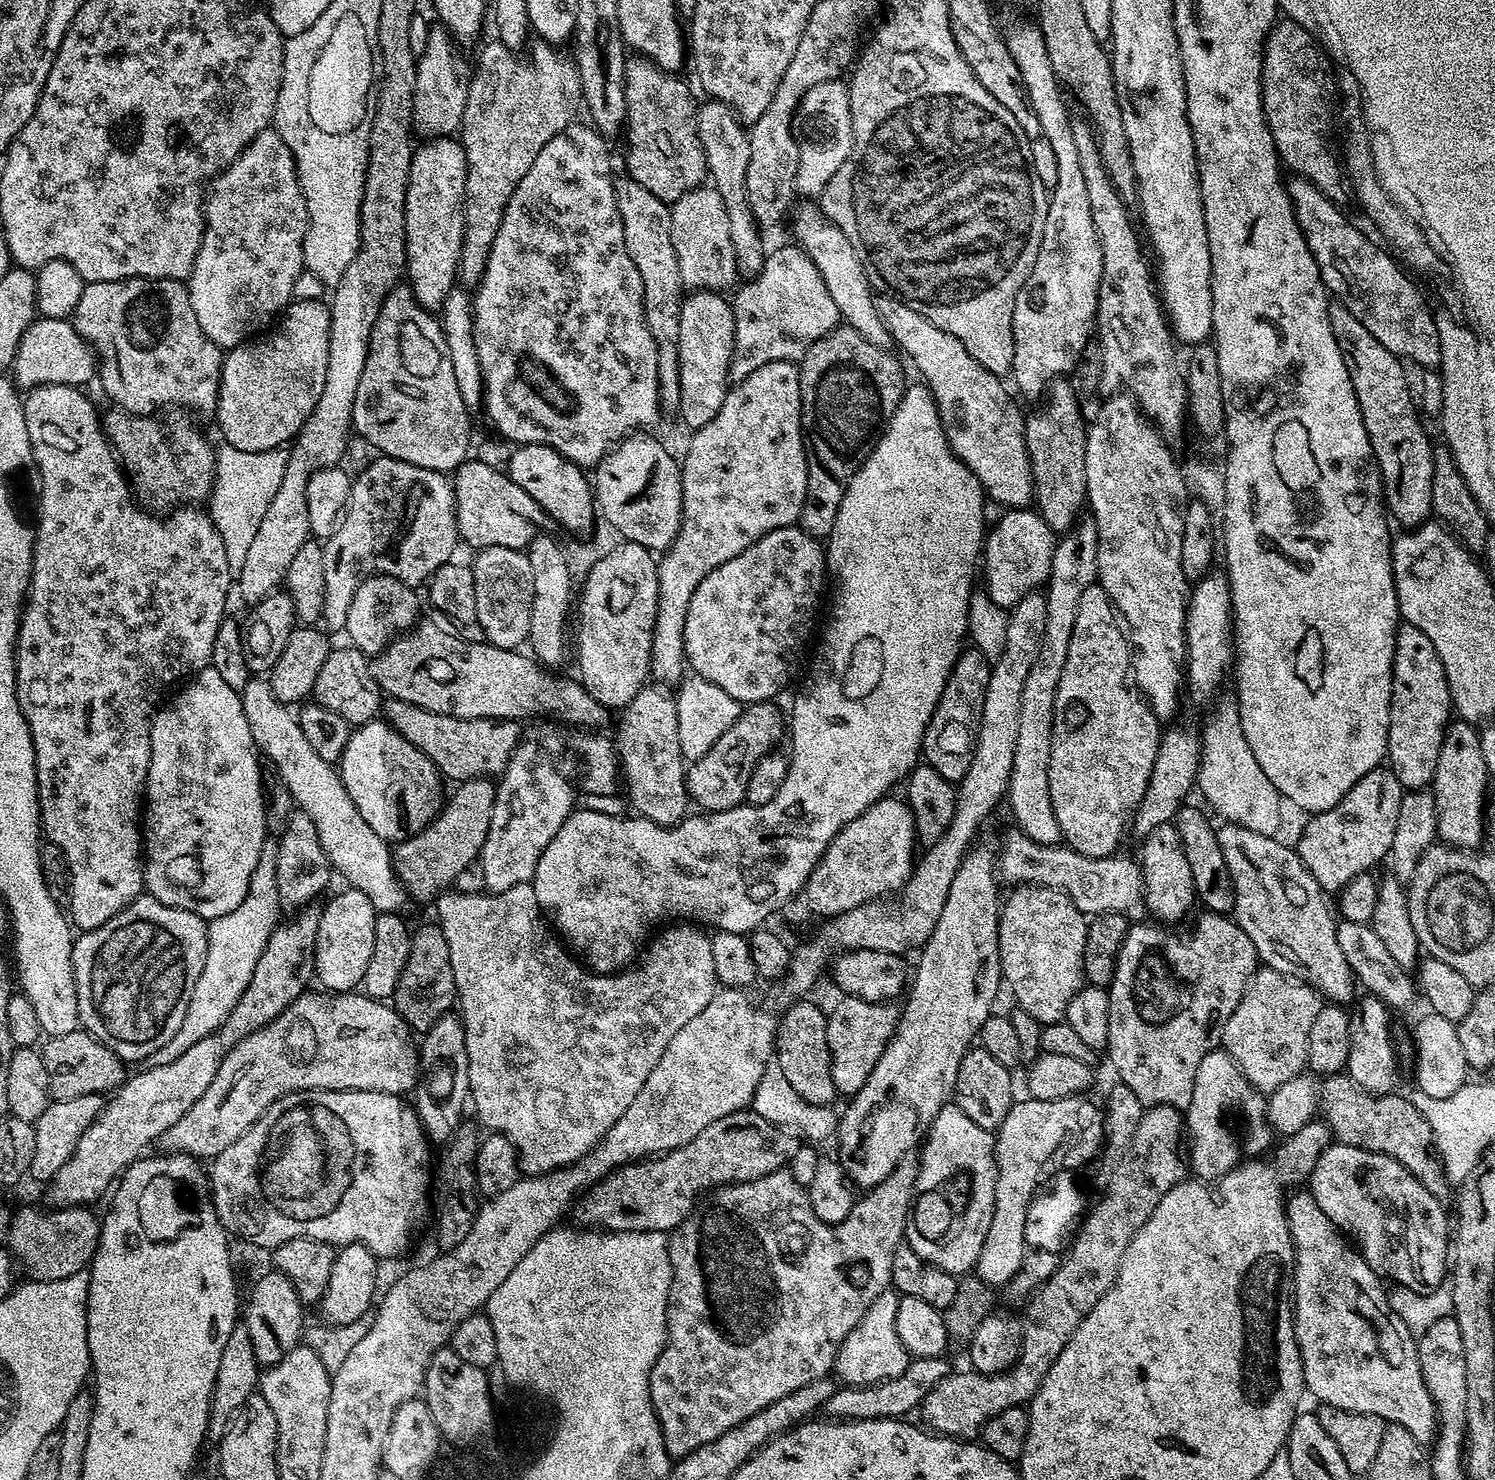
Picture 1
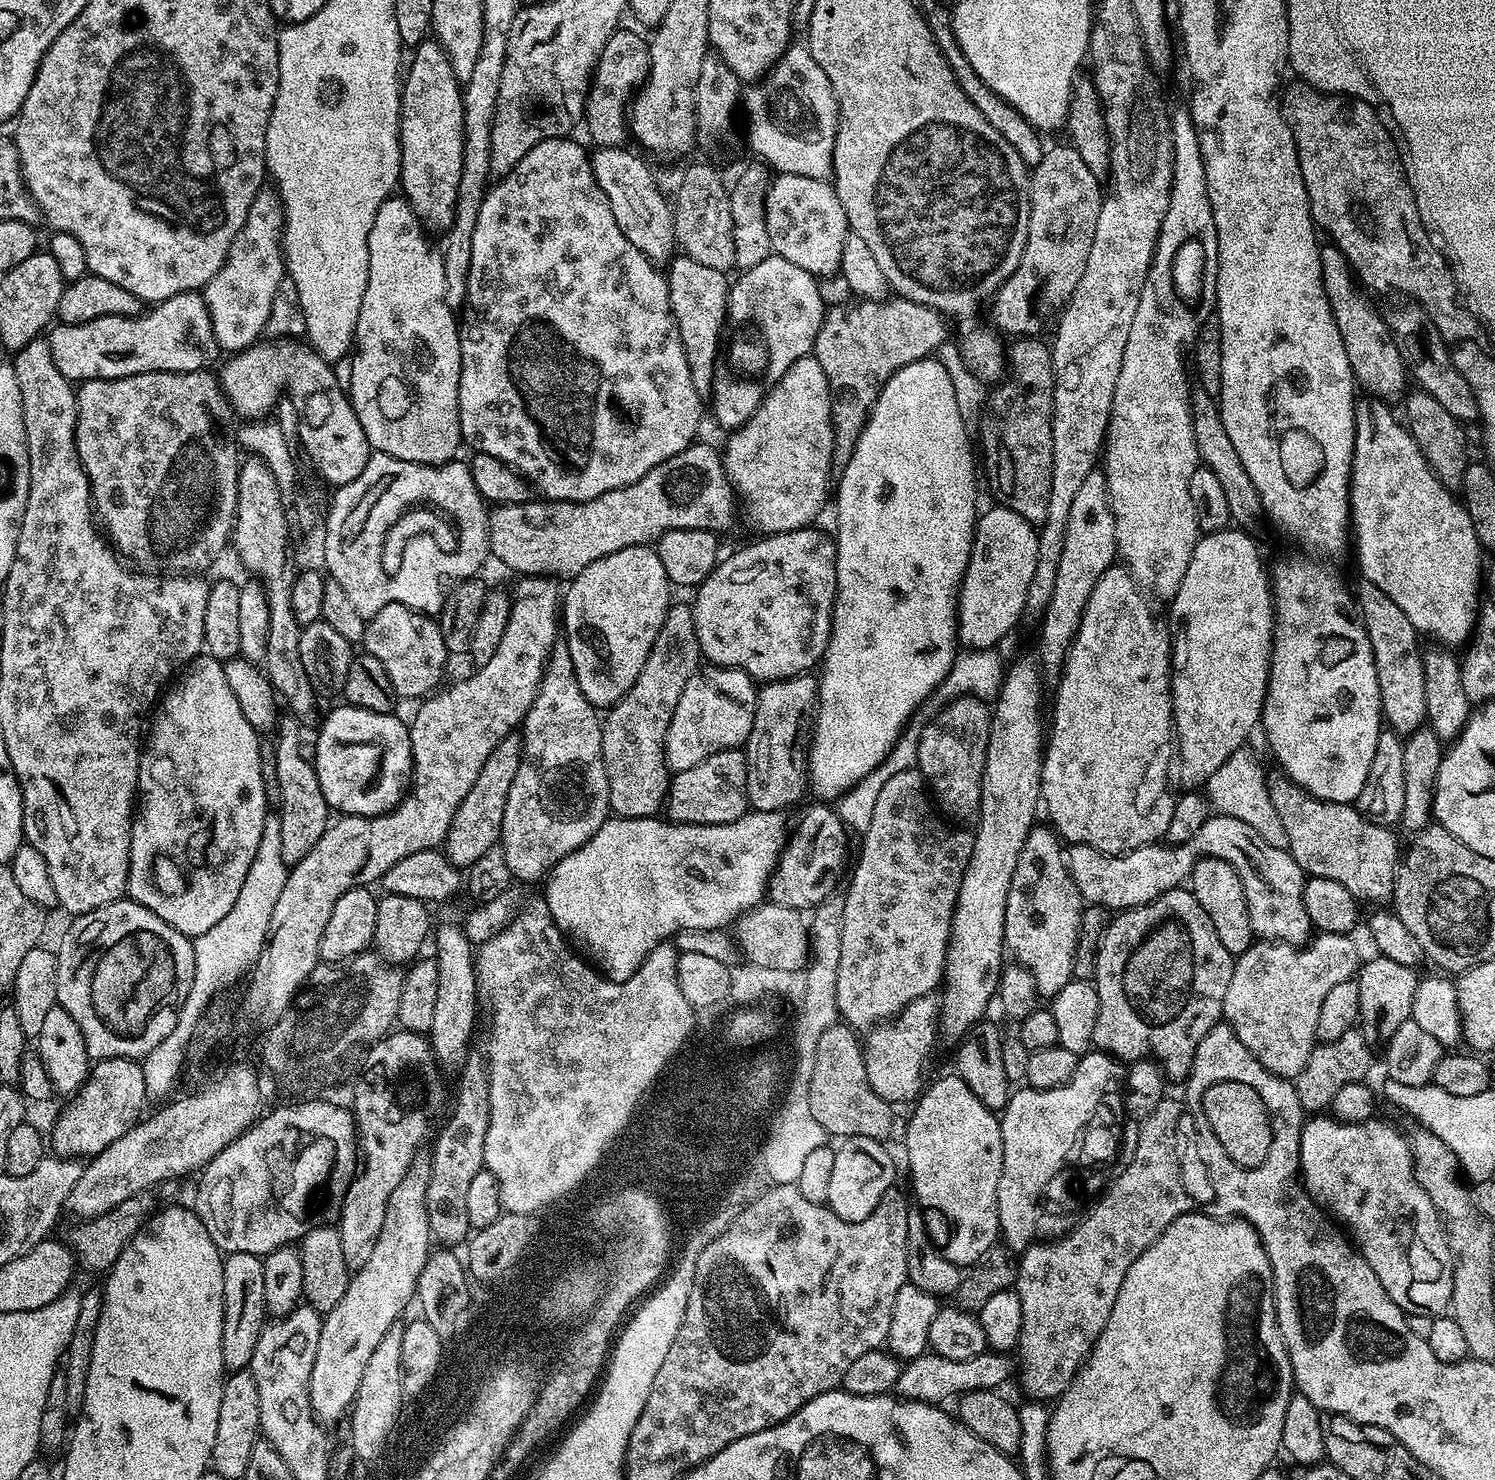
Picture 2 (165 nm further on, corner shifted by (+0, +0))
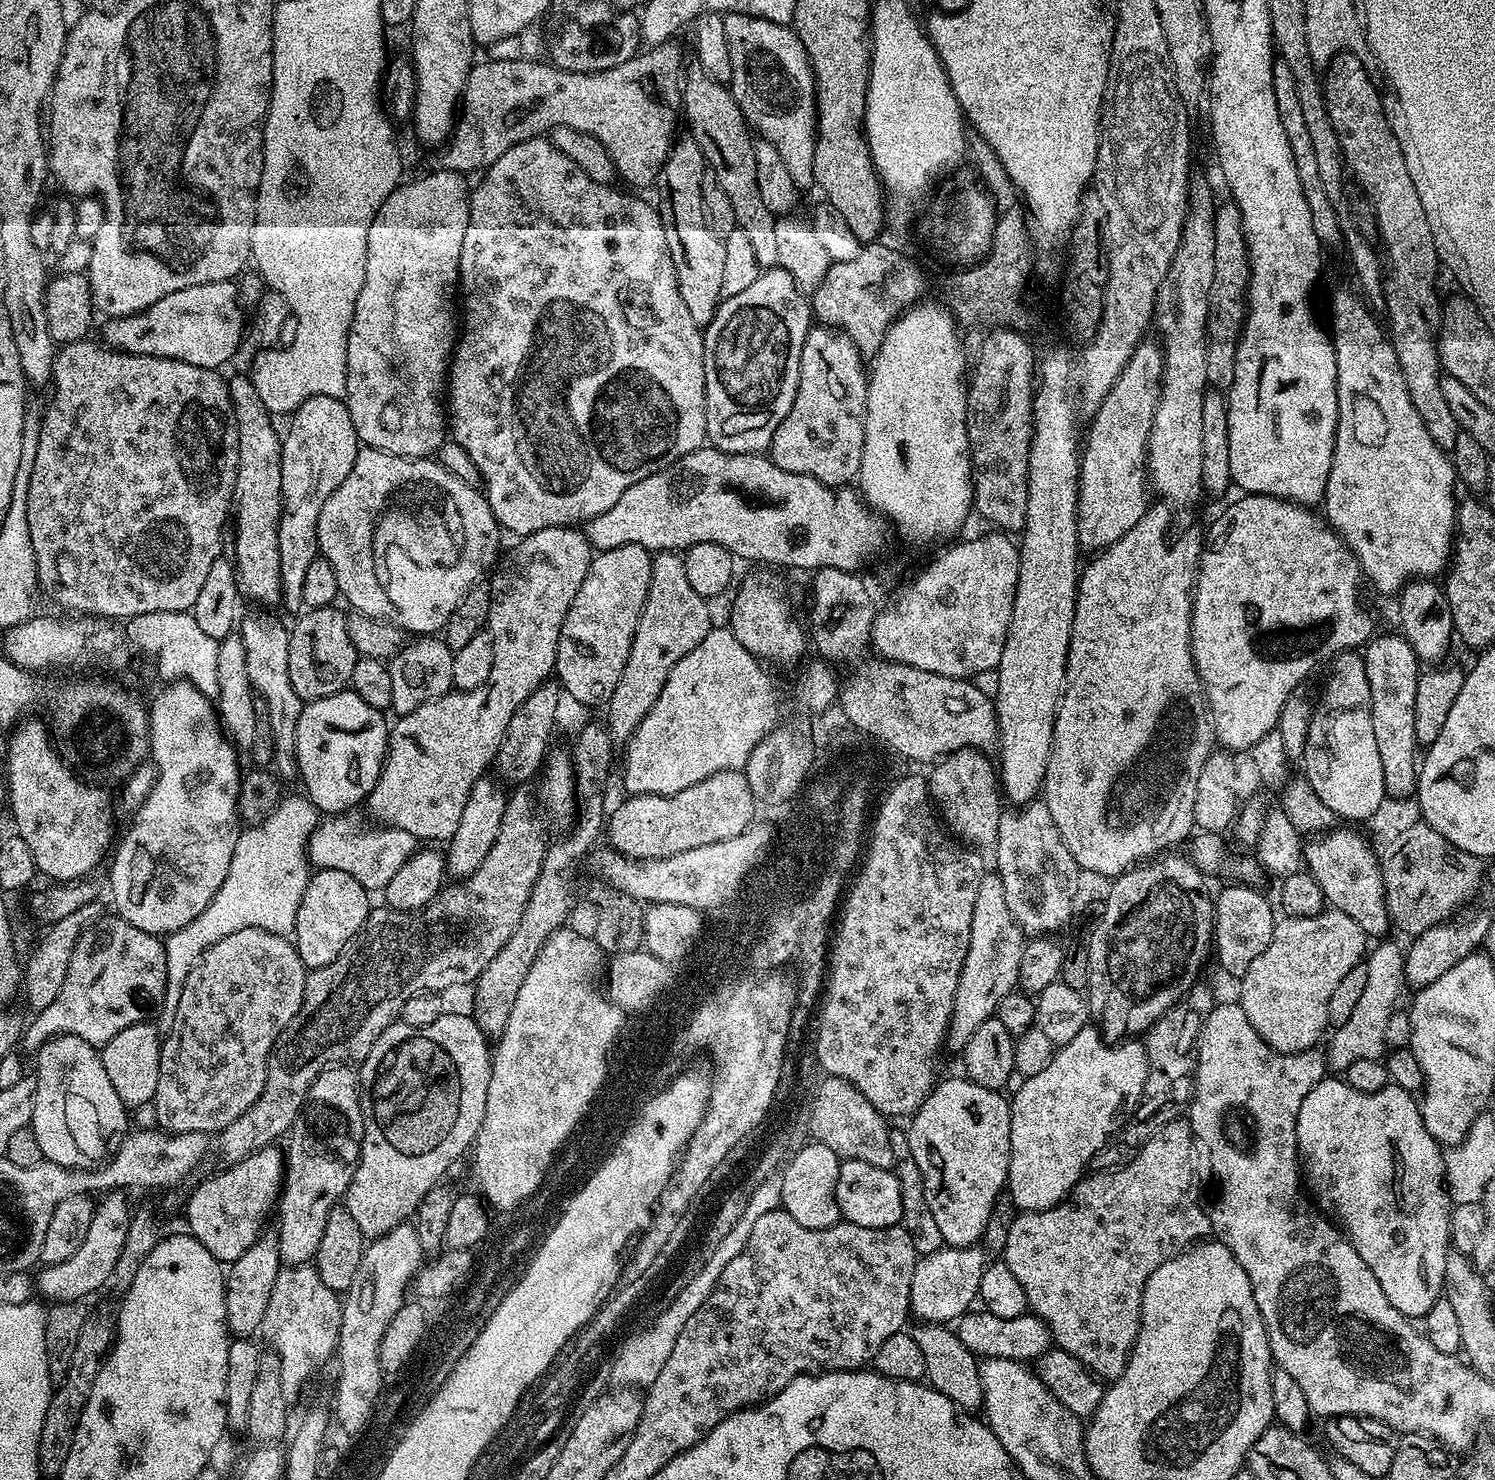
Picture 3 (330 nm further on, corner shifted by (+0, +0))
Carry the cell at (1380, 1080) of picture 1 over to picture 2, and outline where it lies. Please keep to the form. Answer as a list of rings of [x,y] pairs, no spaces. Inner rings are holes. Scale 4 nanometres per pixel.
[[[1379,954],[1373,957],[1373,960],[1365,959],[1361,963],[1355,979],[1358,982],[1360,1003],[1358,1024],[1369,1044],[1376,1046],[1388,1041],[1394,1034],[1394,1030],[1402,1026],[1402,1022],[1412,1018],[1414,994],[1418,990],[1422,976],[1416,968],[1402,966],[1402,962],[1394,962]]]

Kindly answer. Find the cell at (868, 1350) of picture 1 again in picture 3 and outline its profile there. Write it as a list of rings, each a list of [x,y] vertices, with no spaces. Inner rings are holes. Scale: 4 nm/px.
[[[943,1246],[937,1252],[921,1255],[916,1261],[914,1278],[910,1282],[911,1315],[926,1324],[948,1326],[959,1321],[960,1317],[977,1303],[985,1267],[986,1252],[980,1246]]]

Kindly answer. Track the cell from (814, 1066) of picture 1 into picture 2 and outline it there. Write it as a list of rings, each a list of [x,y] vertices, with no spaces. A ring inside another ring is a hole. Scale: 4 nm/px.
[[[837,1022],[822,1034],[821,1041],[818,1042],[817,1061],[814,1062],[814,1074],[810,1079],[808,1111],[828,1132],[829,1137],[861,1136],[883,1141],[892,1128],[894,1108],[884,1099],[878,1098],[878,1094],[870,1086],[870,1082],[866,1078],[864,1049],[861,1041],[859,1039],[856,1041],[855,1035],[857,1036],[857,1033],[843,1022]]]

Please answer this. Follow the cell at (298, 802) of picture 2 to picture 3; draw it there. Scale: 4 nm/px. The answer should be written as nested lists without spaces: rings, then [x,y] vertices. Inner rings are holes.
[[[256,610],[253,616],[245,615],[238,625],[242,646],[246,646],[246,668],[252,680],[255,693],[266,702],[270,714],[271,729],[274,736],[274,768],[281,777],[295,777],[296,739],[298,738],[298,718],[302,714],[305,701],[301,700],[298,690],[290,682],[290,650],[288,649],[289,629],[267,616],[267,611]]]

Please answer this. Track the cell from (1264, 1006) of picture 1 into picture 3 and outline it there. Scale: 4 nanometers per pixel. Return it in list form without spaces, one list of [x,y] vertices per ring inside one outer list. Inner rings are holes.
[[[1323,910],[1314,917],[1281,919],[1270,938],[1270,946],[1266,946],[1266,950],[1250,962],[1250,970],[1246,970],[1246,974],[1238,980],[1238,1003],[1250,1026],[1254,1026],[1256,1033],[1276,1052],[1304,1052],[1317,1047],[1324,1028],[1329,1027],[1330,994],[1334,994],[1338,982],[1342,982],[1342,978],[1346,978],[1346,974],[1365,959],[1364,943],[1366,937],[1362,926],[1358,926],[1354,918],[1335,910]]]

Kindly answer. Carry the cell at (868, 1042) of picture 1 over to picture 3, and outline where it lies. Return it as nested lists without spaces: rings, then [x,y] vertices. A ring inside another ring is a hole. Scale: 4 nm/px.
[[[985,874],[978,882],[978,898],[974,898],[974,918],[970,922],[968,949],[962,962],[962,974],[958,978],[956,1003],[952,1006],[952,1018],[948,1021],[946,1037],[947,1051],[963,1053],[970,1034],[982,1026],[982,1022],[993,1019],[996,1007],[1019,985],[1018,962],[1022,962],[1022,950],[1026,943],[1016,920],[1006,906],[1006,894],[1002,882],[995,874]]]

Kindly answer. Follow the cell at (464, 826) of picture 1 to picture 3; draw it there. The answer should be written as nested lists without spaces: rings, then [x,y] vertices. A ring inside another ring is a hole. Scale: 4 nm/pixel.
[[[545,682],[514,710],[514,718],[510,718],[510,726],[506,726],[504,741],[500,747],[498,765],[499,779],[505,785],[524,786],[528,779],[535,777],[543,769],[545,759],[550,751],[548,743],[552,740],[552,731],[556,728],[556,711],[560,708],[562,689],[559,683]],[[504,780],[505,781],[504,781]],[[508,783],[508,784],[507,784]]]

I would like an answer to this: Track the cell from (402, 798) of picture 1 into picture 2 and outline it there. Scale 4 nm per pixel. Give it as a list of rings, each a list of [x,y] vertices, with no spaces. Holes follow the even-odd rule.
[[[347,702],[341,703],[341,708],[336,708],[324,721],[321,719],[320,733],[316,736],[316,756],[314,755],[314,763],[316,765],[316,773],[318,774],[318,786],[322,786],[322,798],[326,798],[329,809],[333,813],[343,814],[345,816],[381,816],[383,812],[389,812],[395,808],[401,800],[404,799],[412,779],[412,747],[410,746],[410,734],[408,733],[409,725],[404,724],[392,712],[375,712],[374,710],[366,710],[358,708],[355,704]]]

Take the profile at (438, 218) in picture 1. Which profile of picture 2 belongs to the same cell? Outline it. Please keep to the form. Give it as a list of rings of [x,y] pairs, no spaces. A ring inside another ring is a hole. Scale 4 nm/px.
[[[435,38],[423,40],[411,53],[412,65],[407,65],[400,90],[400,183],[402,195],[424,221],[429,233],[448,231],[454,218],[458,198],[458,182],[462,178],[462,146],[464,145],[464,93],[456,79],[450,58]]]

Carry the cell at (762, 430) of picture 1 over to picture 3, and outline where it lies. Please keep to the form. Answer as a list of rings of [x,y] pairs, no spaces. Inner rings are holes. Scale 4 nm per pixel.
[[[813,326],[806,334],[806,342],[802,346],[802,358],[800,359],[800,385],[796,391],[794,402],[790,406],[790,414],[782,418],[778,430],[774,430],[774,438],[770,449],[771,460],[782,470],[790,470],[794,474],[806,474],[810,478],[816,478],[831,488],[843,488],[851,485],[860,475],[862,466],[862,450],[864,449],[864,403],[868,397],[868,376],[866,375],[866,364],[862,359],[859,350],[852,345],[852,339],[845,336],[839,330],[833,330],[827,326]]]

